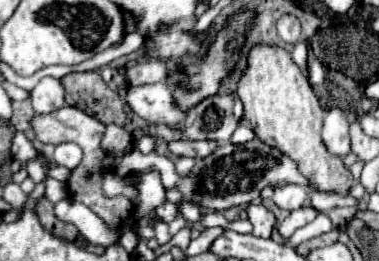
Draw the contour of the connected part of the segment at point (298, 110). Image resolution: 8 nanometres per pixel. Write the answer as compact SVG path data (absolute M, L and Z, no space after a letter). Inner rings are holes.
M260 45L252 51L250 55L250 63L248 63L248 71L244 73L244 77L240 79L238 85L238 97L244 103L244 121L252 127L252 131L256 133L256 137L270 145L276 147L278 151L282 151L284 155L288 155L296 165L298 171L308 179L308 185L316 191L332 191L338 195L348 195L352 185L354 185L354 177L352 173L344 167L342 159L332 155L324 141L322 141L322 121L324 121L324 111L320 107L318 97L314 95L308 79L304 77L304 73L296 67L296 63L292 61L292 57L280 49L280 47L270 47L270 45Z

